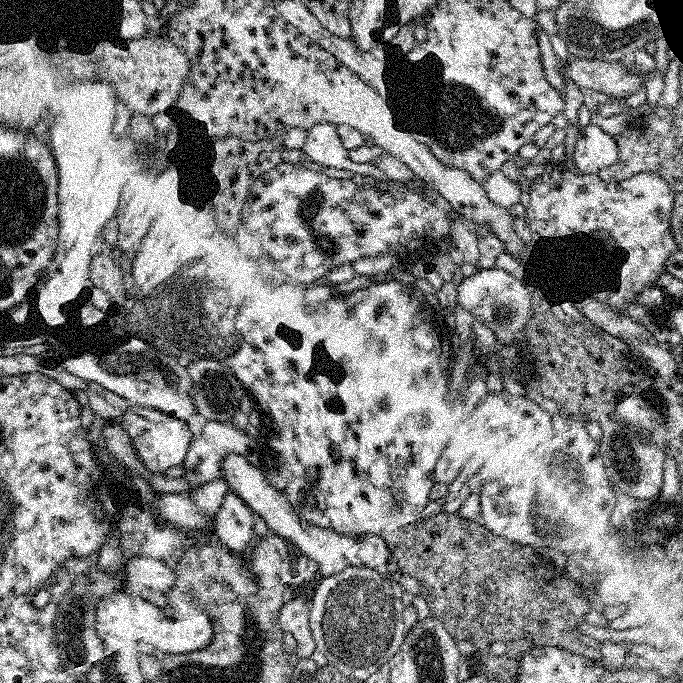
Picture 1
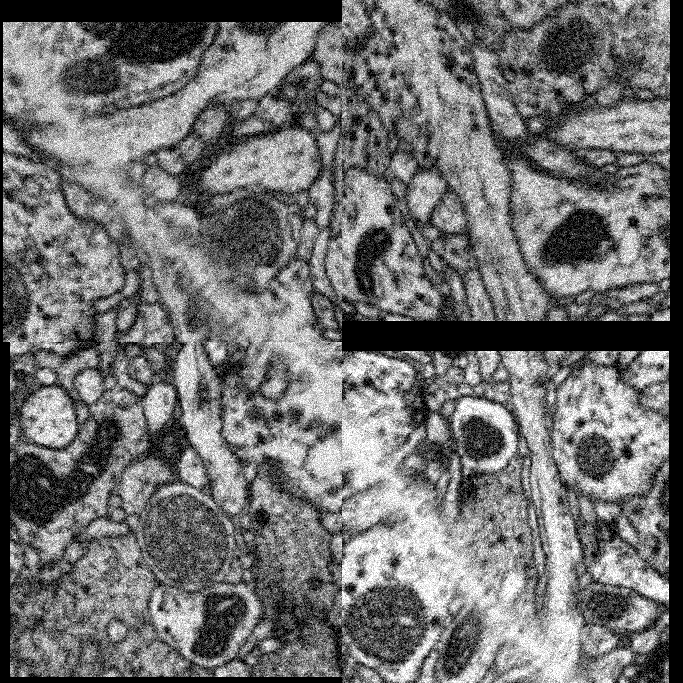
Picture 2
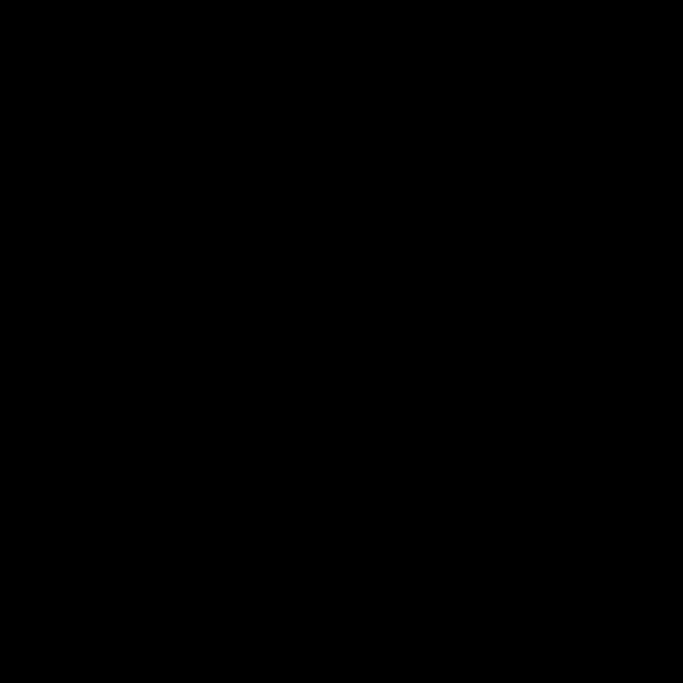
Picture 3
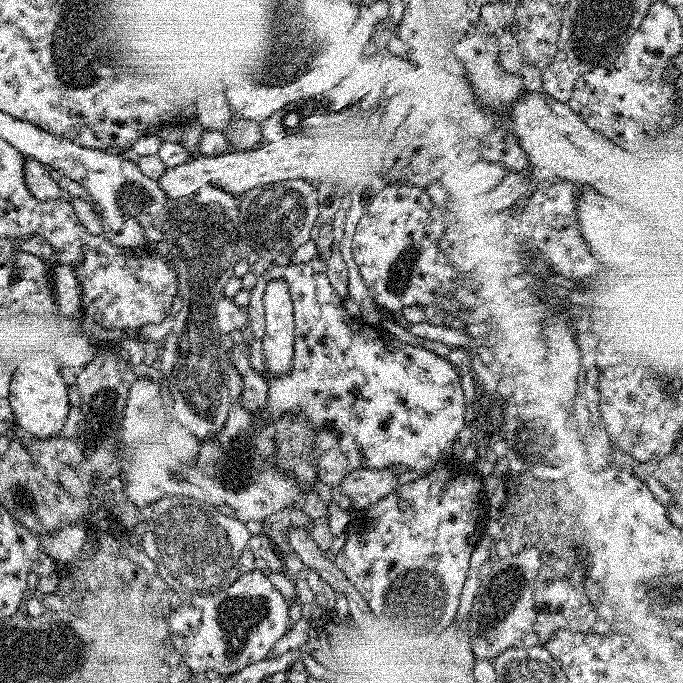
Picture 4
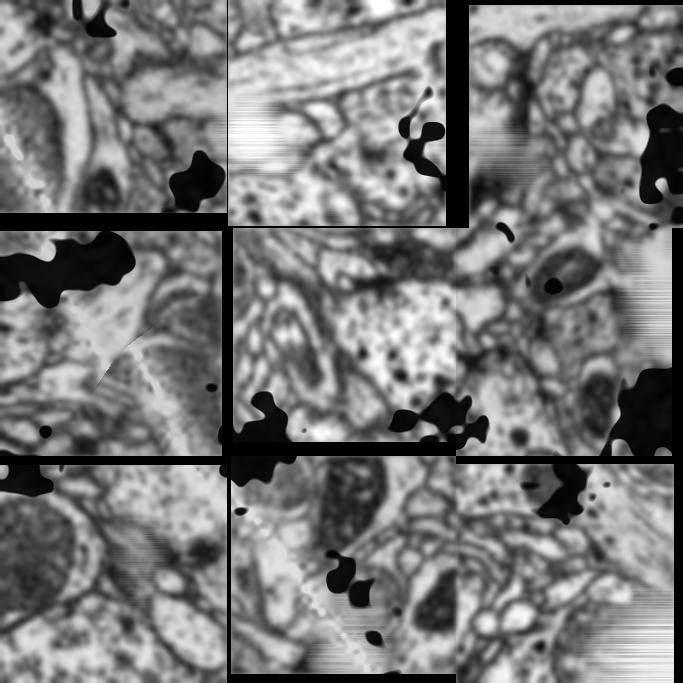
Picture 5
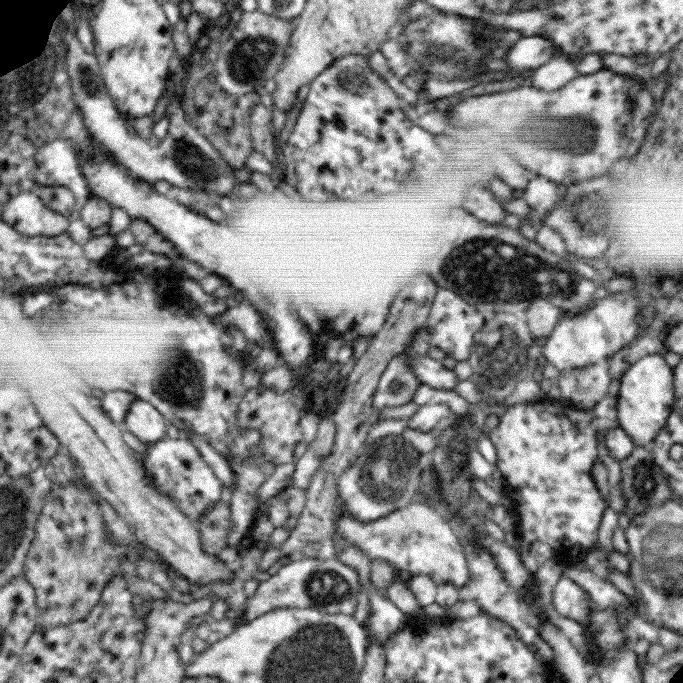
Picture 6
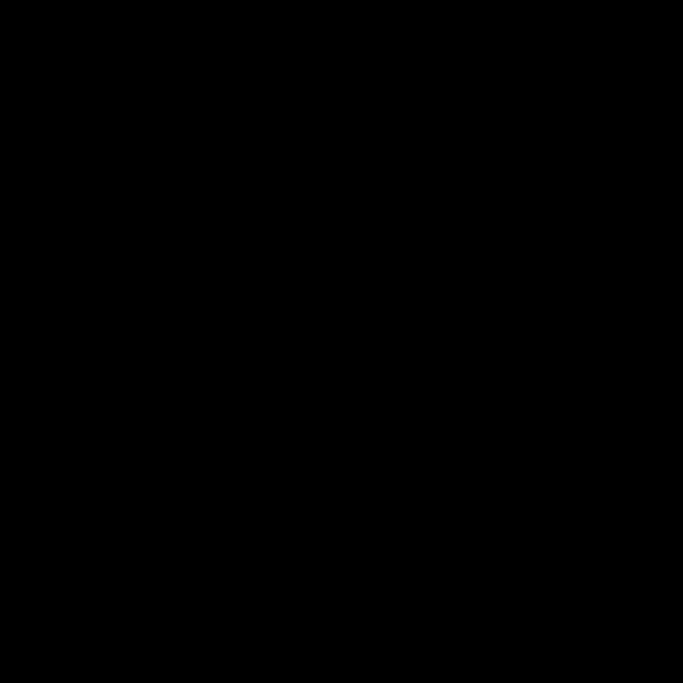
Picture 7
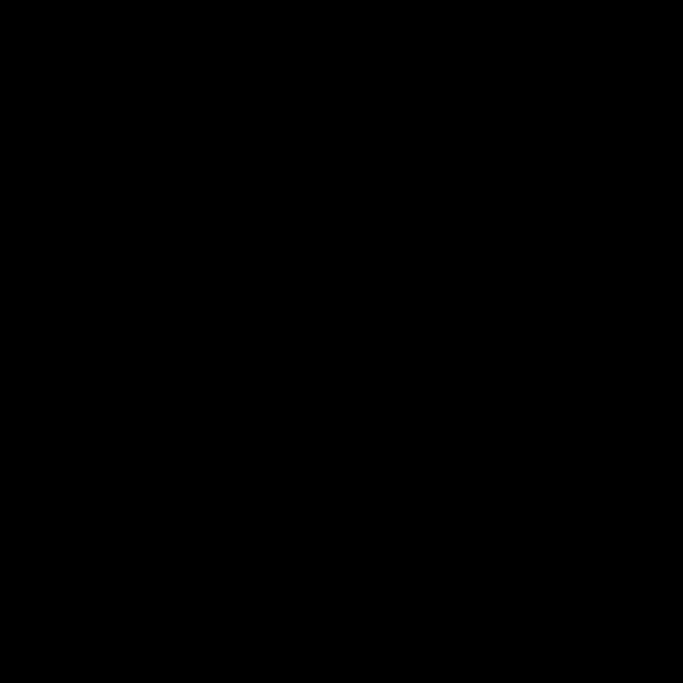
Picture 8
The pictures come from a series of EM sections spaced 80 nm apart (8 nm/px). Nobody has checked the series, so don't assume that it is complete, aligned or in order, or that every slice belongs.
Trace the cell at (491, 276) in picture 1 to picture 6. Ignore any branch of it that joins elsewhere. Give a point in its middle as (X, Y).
(186, 157)

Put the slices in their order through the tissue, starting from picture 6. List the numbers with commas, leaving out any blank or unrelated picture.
6, 5, 4, 2, 1

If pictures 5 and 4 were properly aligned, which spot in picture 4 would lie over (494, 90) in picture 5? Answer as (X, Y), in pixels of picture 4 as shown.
(603, 252)

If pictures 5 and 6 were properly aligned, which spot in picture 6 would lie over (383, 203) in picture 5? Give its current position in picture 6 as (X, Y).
(225, 362)

